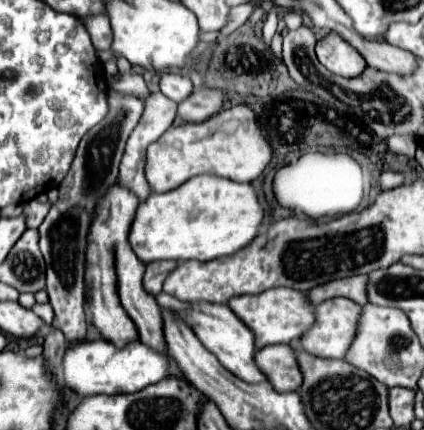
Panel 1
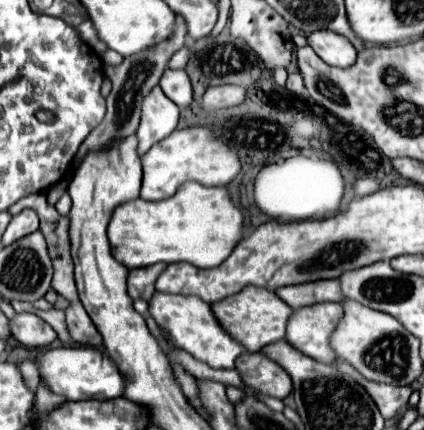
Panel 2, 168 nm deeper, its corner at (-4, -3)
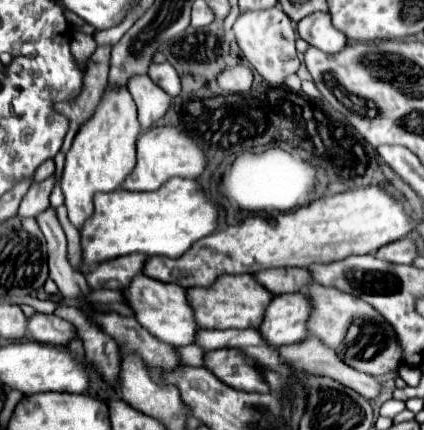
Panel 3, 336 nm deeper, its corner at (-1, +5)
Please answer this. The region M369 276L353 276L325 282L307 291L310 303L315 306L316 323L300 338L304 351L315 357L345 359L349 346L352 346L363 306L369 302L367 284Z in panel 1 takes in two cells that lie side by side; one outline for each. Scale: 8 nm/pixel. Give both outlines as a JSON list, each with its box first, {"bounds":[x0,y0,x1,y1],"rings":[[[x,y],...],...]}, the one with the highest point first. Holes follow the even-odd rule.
[{"bounds":[307,276,369,306],"rings":[[[353,276],[340,278],[339,280],[325,282],[324,285],[317,285],[307,291],[312,306],[320,305],[326,300],[335,297],[346,297],[348,300],[366,305],[369,302],[367,284],[369,276]]]},{"bounds":[300,297,363,359],"rings":[[[335,297],[315,305],[316,323],[300,338],[302,349],[315,357],[345,359],[349,346],[356,339],[362,309],[363,306],[346,297]]]}]

